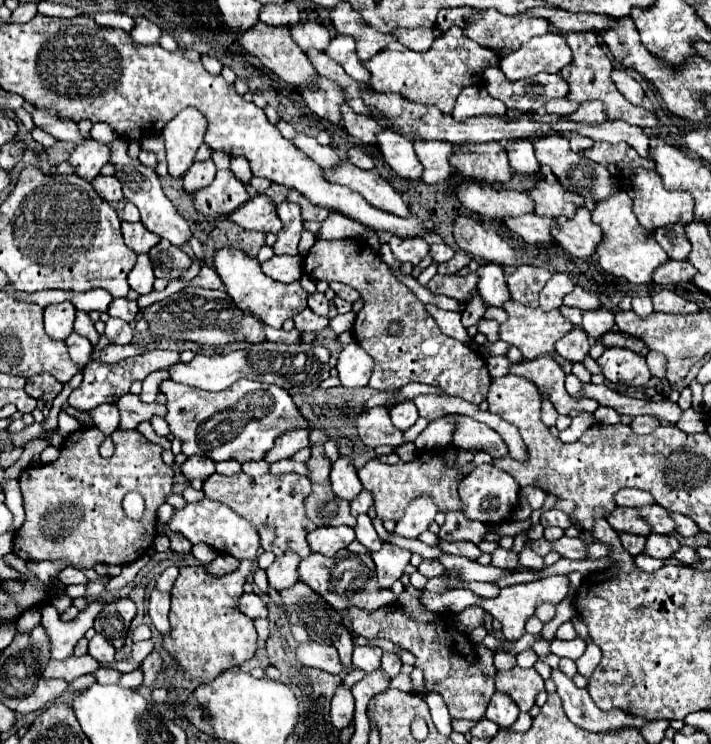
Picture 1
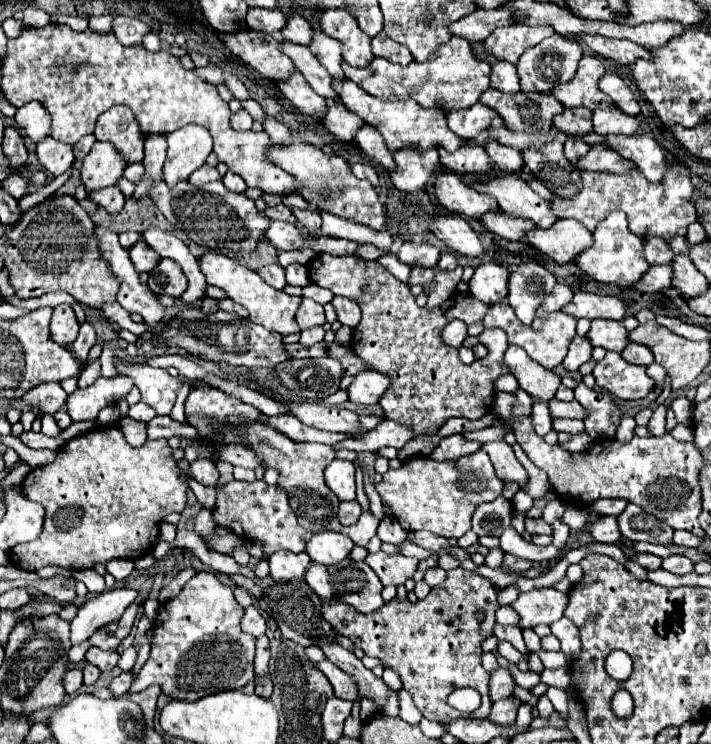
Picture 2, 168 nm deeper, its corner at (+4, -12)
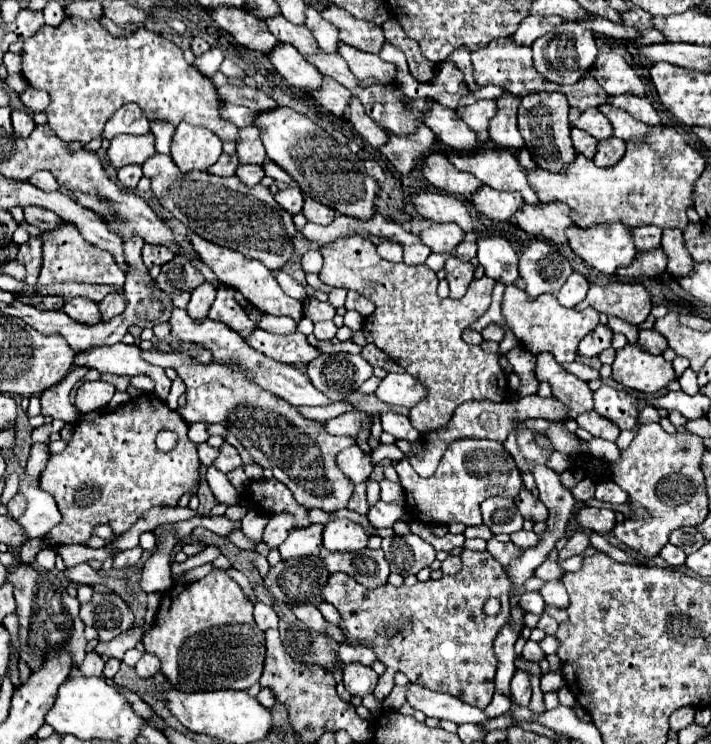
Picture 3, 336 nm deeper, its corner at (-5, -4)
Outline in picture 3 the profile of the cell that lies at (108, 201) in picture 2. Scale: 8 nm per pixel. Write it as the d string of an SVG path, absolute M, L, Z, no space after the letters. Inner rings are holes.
M131 164L131 166L123 166L119 170L119 182L125 186L125 188L135 188L137 182L141 180L141 166L137 164Z

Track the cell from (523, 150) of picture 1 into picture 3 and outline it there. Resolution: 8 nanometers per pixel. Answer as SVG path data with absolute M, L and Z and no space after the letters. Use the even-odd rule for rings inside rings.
M503 92L503 96L499 96L495 102L497 114L489 124L489 136L493 144L507 150L523 148L523 138L517 130L517 108L521 98L511 92Z

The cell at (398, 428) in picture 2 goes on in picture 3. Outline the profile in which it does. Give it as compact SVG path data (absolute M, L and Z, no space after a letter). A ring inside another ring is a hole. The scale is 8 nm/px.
M383 412L381 414L381 424L383 424L383 432L393 434L395 438L403 438L407 442L415 442L419 438L419 432L411 426L409 418L397 412Z

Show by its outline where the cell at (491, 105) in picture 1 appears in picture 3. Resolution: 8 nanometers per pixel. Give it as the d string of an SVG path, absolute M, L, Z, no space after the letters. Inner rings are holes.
M479 100L473 106L457 108L459 118L477 134L489 128L489 120L495 116L495 112L497 112L497 106L493 100Z

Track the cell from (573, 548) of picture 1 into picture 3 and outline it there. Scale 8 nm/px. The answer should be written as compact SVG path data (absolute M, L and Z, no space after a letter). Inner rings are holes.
M517 530L509 538L519 548L531 548L531 546L537 546L537 542L539 542L539 536L533 530Z

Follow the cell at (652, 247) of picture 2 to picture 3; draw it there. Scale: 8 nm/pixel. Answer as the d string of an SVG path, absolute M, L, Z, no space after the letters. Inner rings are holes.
M653 224L639 226L633 230L633 242L637 250L655 250L661 244L661 228Z

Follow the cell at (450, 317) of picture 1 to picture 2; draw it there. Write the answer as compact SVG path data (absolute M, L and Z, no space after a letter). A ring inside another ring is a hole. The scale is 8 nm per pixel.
M456 266L456 270L452 272L436 272L436 278L432 282L432 290L428 294L428 304L426 308L438 308L442 306L454 292L456 292L456 284L462 280L462 266Z

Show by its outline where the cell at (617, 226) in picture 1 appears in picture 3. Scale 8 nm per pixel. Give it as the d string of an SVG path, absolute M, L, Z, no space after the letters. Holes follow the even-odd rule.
M593 224L589 228L569 226L569 246L589 266L611 276L619 266L627 266L637 256L631 230L623 224Z

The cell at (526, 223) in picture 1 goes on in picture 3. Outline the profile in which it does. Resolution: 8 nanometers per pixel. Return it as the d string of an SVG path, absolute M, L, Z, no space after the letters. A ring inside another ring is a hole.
M489 186L477 188L469 202L475 206L475 210L495 222L511 222L517 208L521 208L523 198L519 192L499 192Z

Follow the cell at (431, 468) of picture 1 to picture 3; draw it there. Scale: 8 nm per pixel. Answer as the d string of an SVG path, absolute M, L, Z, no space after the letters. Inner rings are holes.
M463 438L451 442L439 462L437 472L431 478L417 476L407 458L403 458L395 466L395 470L405 490L407 510L411 512L411 516L429 526L453 522L461 522L465 526L479 526L483 523L480 504L485 498L515 498L523 488L521 472L509 452L505 452L503 444L481 438Z

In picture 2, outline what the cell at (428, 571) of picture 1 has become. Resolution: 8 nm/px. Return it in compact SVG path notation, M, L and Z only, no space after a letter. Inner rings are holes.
M430 568L430 570L426 570L424 572L424 582L428 584L428 586L438 586L438 584L442 584L444 582L444 578L446 578L446 572L442 570L442 568Z

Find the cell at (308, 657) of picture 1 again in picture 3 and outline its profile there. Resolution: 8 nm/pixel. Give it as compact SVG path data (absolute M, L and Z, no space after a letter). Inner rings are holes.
M349 664L343 670L343 684L347 688L347 692L351 696L367 696L375 690L377 684L377 674L369 668L369 666L361 666L361 664Z

